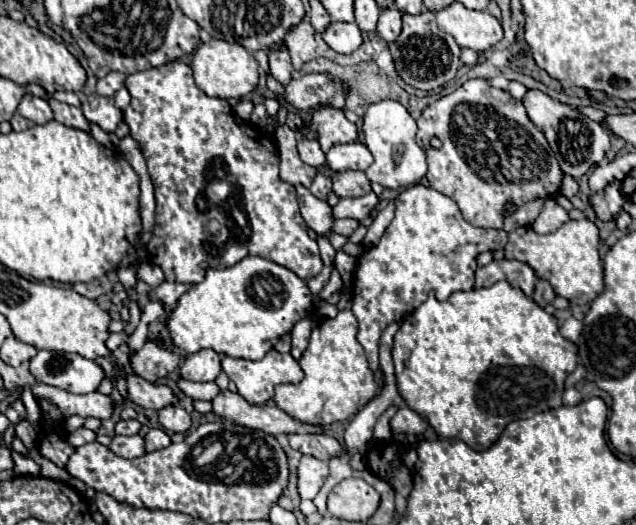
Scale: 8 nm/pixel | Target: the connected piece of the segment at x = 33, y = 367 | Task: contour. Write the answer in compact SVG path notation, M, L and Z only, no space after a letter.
M38 351L30 361L30 373L38 383L70 393L92 393L104 379L100 365L82 355L62 351Z

